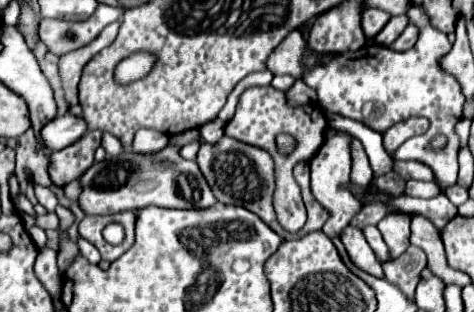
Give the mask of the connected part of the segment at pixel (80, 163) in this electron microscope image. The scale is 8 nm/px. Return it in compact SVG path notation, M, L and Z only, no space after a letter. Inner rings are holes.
M86 131L70 147L54 151L48 167L52 183L64 187L66 183L78 179L94 163L94 151L100 147L100 137L102 131Z

